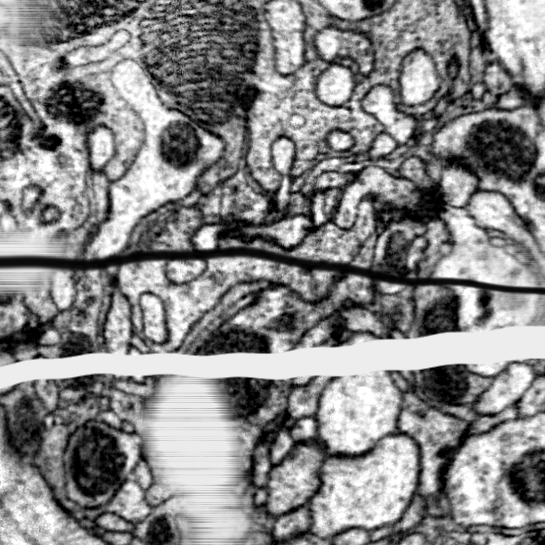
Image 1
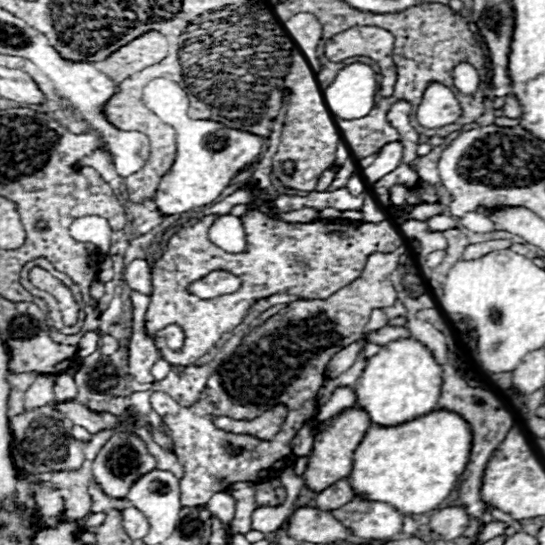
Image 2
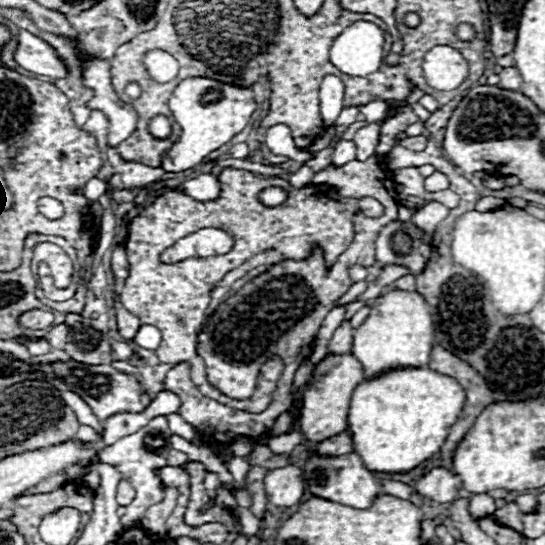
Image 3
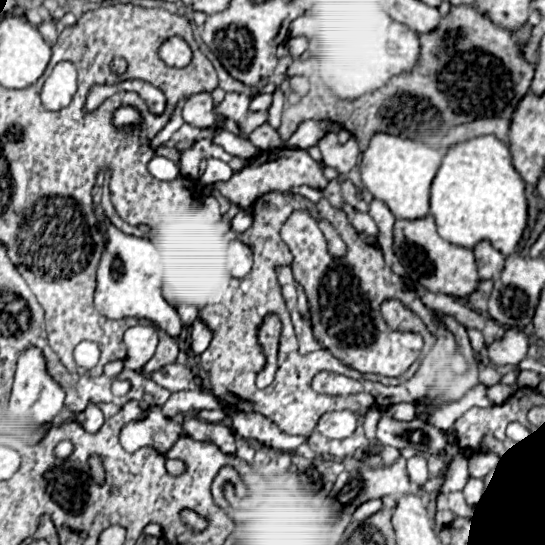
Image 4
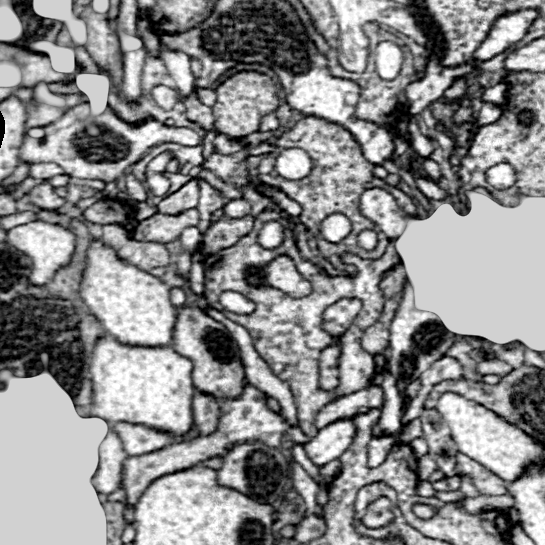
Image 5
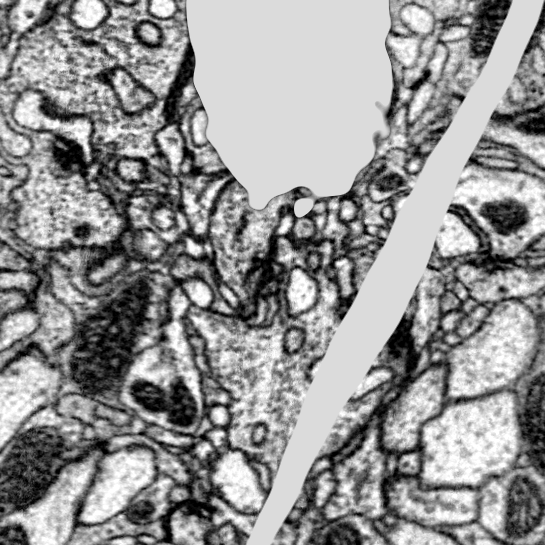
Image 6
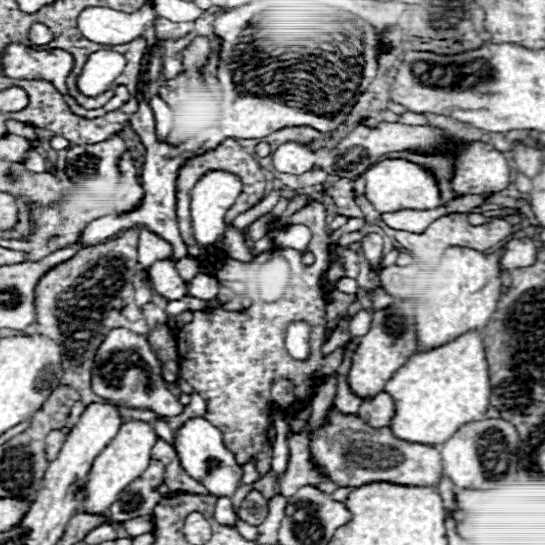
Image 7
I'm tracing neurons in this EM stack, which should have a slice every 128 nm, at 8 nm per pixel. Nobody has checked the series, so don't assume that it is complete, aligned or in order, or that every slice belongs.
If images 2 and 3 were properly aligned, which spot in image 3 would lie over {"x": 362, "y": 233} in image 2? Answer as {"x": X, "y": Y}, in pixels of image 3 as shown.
{"x": 345, "y": 202}

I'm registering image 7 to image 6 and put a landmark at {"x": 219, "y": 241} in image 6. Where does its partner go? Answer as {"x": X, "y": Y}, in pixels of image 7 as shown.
{"x": 188, "y": 227}

